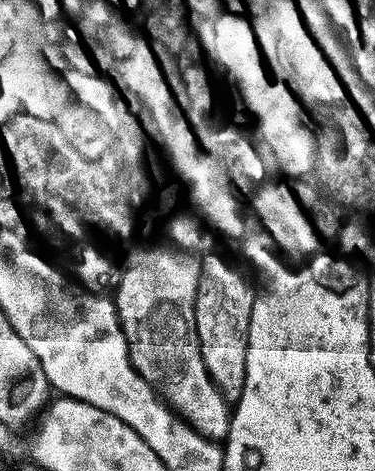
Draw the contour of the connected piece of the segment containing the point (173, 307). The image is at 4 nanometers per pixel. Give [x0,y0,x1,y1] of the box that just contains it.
[115,215,231,441]

